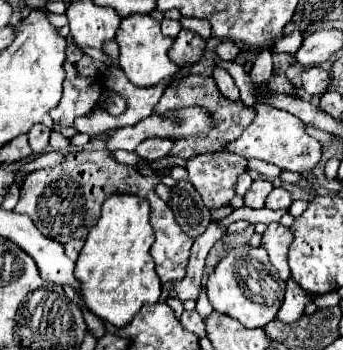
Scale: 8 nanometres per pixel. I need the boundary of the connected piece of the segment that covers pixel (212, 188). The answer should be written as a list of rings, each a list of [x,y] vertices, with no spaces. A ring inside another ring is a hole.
[[[203,153],[187,159],[185,169],[205,205],[221,209],[235,197],[237,177],[247,169],[247,159],[233,153]]]

